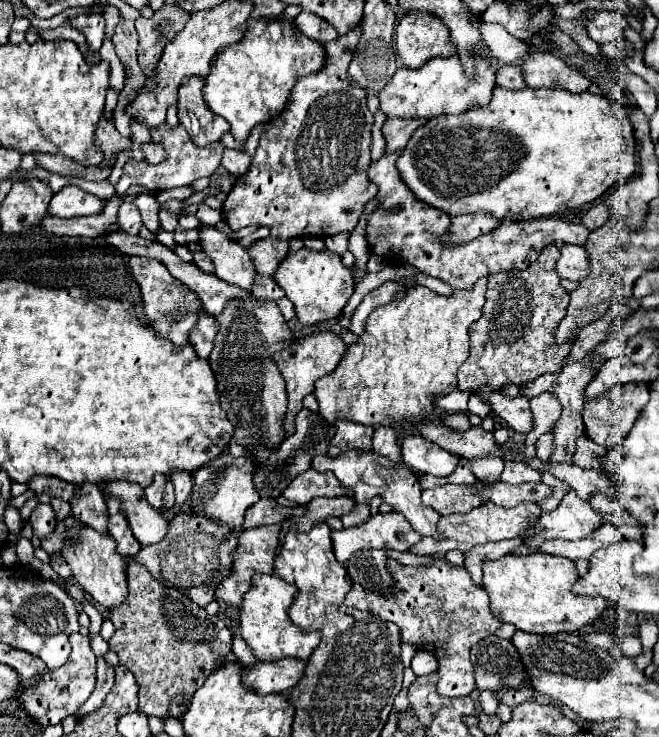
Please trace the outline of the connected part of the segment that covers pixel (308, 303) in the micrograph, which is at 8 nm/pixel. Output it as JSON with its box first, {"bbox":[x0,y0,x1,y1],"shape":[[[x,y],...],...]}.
{"bbox":[272,248,354,326],"shape":[[[300,248],[296,252],[290,252],[278,264],[272,278],[286,292],[286,298],[294,302],[296,318],[304,326],[336,318],[354,292],[352,270],[342,264],[342,258],[336,252],[330,250],[314,252],[310,248]]]}

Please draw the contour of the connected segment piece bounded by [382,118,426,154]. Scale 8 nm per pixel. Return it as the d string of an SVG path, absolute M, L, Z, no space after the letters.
M394 118L394 120L386 120L382 126L382 136L386 140L386 148L384 154L392 154L396 150L402 150L406 146L406 142L410 140L412 132L422 126L426 120L402 120L402 118Z

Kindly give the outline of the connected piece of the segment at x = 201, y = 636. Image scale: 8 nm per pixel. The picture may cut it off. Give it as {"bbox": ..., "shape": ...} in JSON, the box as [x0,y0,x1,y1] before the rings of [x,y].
{"bbox":[108,558,232,718],"shape":[[[128,558],[128,588],[130,588],[130,594],[126,602],[110,610],[110,620],[116,626],[116,632],[110,638],[108,646],[110,646],[110,652],[116,652],[116,656],[120,658],[120,664],[126,666],[138,682],[138,698],[140,698],[138,710],[146,716],[170,718],[168,702],[172,702],[174,696],[184,696],[184,710],[190,706],[194,692],[210,676],[210,668],[216,670],[220,666],[220,660],[228,652],[232,652],[232,634],[218,616],[210,616],[204,608],[200,608],[180,590],[160,584],[134,558]]]}

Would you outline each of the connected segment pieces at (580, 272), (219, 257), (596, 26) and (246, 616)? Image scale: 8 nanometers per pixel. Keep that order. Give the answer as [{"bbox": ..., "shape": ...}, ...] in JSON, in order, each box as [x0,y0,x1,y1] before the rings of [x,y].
[{"bbox":[556,244,590,282],"shape":[[[564,244],[560,248],[560,260],[558,260],[556,268],[562,278],[576,280],[576,282],[584,280],[590,270],[590,260],[588,260],[586,248],[576,246],[576,244]]]},{"bbox":[200,226,256,290],"shape":[[[200,226],[200,244],[206,250],[206,254],[212,258],[216,270],[214,274],[228,282],[236,284],[244,290],[252,290],[256,268],[248,254],[248,250],[224,236],[224,232],[212,228],[212,226]]]},{"bbox":[588,10,628,44],"shape":[[[602,10],[602,12],[596,12],[594,20],[588,24],[588,36],[598,44],[614,42],[624,36],[626,26],[628,26],[626,16],[614,10]]]},{"bbox":[240,574,322,662],"shape":[[[256,574],[252,578],[252,588],[244,594],[244,602],[240,608],[240,628],[242,638],[252,648],[258,660],[274,662],[288,656],[308,660],[308,656],[316,650],[316,644],[320,642],[322,634],[304,632],[302,628],[296,628],[288,616],[288,608],[292,606],[294,598],[296,598],[296,586],[280,580],[274,574]]]}]

